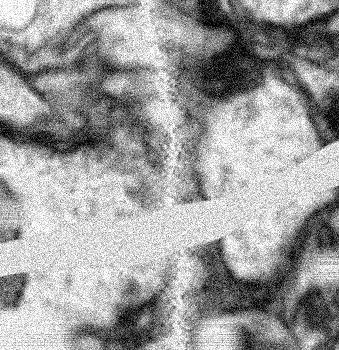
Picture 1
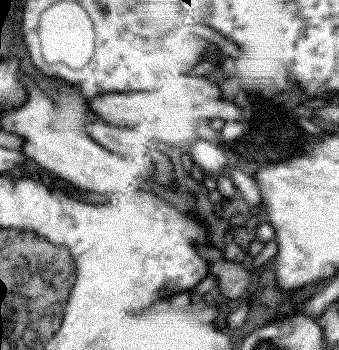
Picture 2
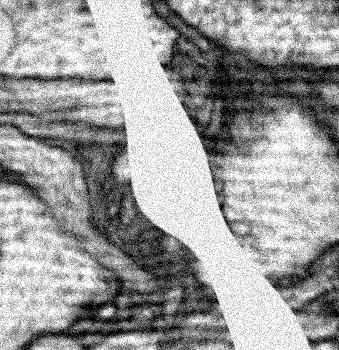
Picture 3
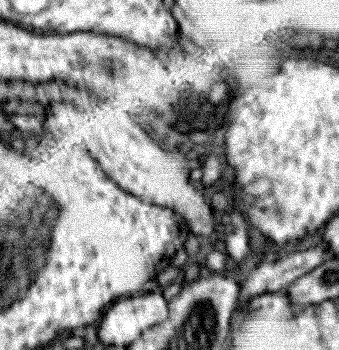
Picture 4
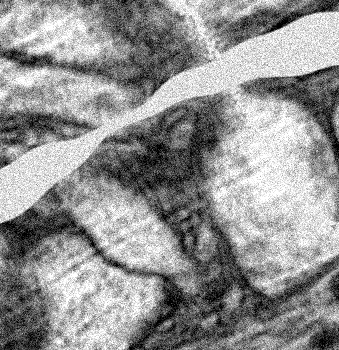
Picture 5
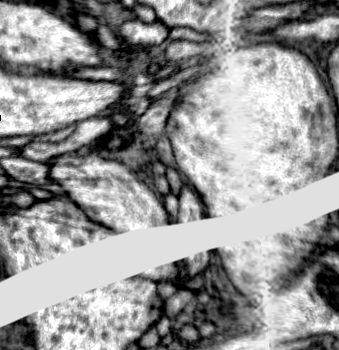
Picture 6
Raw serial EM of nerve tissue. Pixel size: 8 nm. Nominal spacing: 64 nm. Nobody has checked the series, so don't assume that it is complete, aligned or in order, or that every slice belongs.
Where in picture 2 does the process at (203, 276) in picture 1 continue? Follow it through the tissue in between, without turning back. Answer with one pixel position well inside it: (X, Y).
(233, 279)

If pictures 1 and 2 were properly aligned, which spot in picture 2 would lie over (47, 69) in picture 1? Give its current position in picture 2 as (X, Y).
(105, 123)

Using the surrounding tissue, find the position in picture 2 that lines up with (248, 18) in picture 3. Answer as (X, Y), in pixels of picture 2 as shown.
(292, 32)

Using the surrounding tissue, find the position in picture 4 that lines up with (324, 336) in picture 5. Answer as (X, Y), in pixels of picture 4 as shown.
(324, 278)

